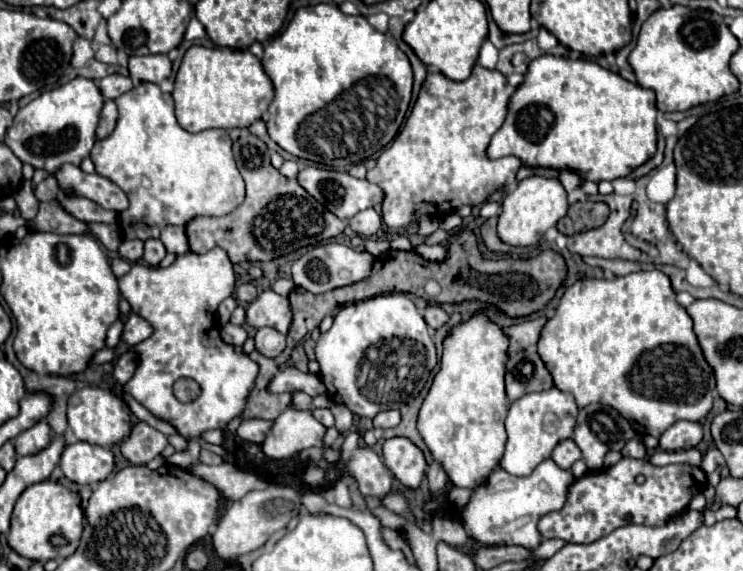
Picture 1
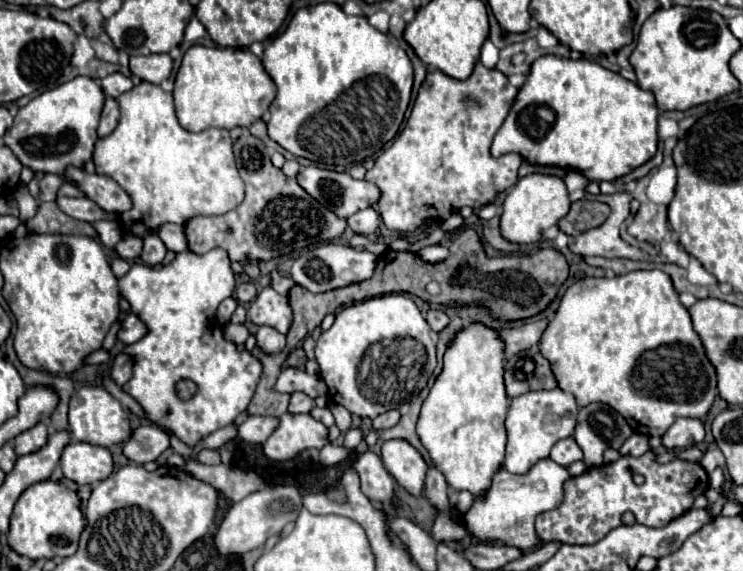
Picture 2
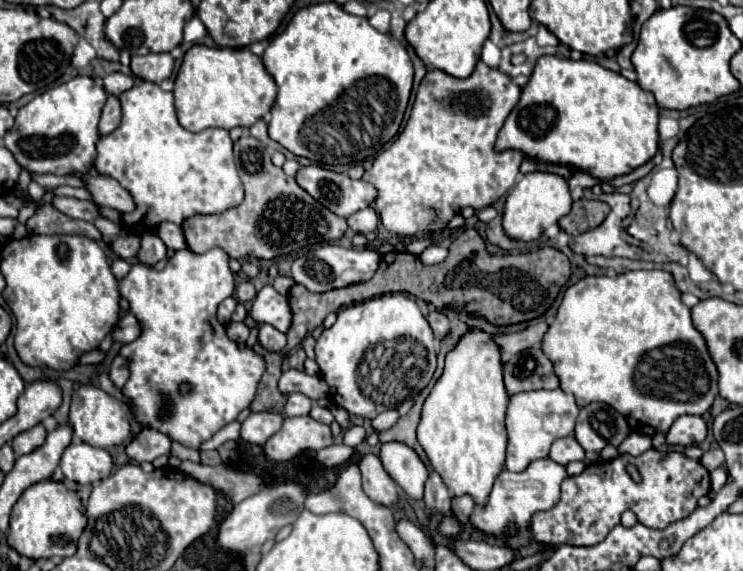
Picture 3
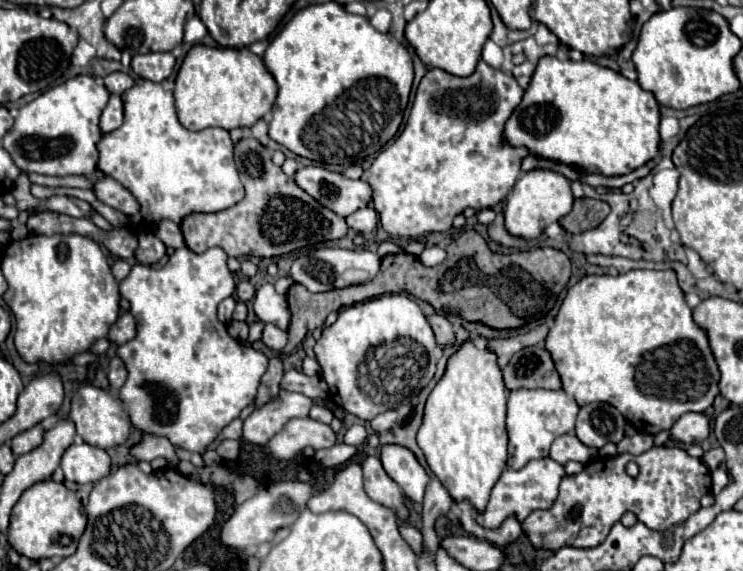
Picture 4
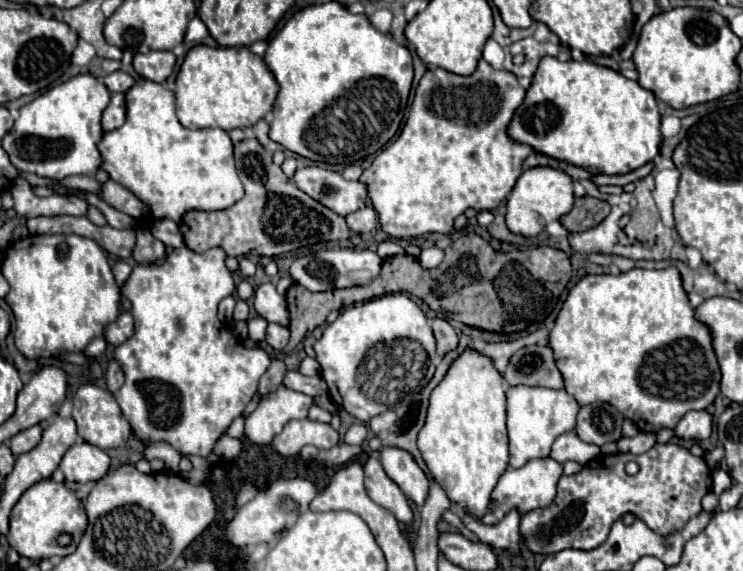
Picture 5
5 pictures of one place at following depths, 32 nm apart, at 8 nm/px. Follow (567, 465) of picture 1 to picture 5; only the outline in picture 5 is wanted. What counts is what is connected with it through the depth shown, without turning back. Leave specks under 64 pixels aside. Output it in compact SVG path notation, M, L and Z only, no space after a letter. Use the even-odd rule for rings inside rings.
M566 432L566 434L558 436L556 442L552 444L550 458L554 458L560 464L564 464L568 460L574 460L578 464L586 464L592 458L596 458L598 454L600 454L600 448L596 448L594 444L584 444L574 432Z

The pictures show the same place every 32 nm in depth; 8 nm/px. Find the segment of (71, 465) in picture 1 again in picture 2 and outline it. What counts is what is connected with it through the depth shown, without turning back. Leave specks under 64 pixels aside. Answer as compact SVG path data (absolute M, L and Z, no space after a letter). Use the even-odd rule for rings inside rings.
M72 442L64 448L60 468L64 476L76 484L92 484L106 480L112 474L114 460L108 448L88 442Z

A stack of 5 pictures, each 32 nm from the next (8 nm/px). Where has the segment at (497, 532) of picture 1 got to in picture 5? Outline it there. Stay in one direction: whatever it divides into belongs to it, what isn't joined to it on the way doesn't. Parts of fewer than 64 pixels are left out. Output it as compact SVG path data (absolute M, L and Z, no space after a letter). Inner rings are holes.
M542 458L542 460L530 460L526 466L514 470L514 468L508 468L494 492L492 492L492 500L490 500L490 506L488 506L488 512L478 520L482 524L488 524L488 526L494 526L498 524L510 510L518 510L520 516L528 514L530 510L536 510L536 508L548 508L552 504L552 500L556 498L556 486L558 486L558 480L562 476L562 466L552 460L552 458Z

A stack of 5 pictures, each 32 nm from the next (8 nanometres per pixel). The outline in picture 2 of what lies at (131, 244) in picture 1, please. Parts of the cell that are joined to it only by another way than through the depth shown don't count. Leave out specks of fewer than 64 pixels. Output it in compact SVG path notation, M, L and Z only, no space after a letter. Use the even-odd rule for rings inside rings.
M124 236L116 244L116 252L124 260L138 260L140 254L142 254L142 240L136 238L136 236Z

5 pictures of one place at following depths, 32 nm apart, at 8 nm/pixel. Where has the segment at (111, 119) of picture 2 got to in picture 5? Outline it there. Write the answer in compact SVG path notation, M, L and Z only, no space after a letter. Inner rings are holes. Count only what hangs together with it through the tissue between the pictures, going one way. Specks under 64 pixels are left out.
M112 94L108 108L102 114L102 128L104 132L116 130L126 120L126 106L124 106L124 94Z

